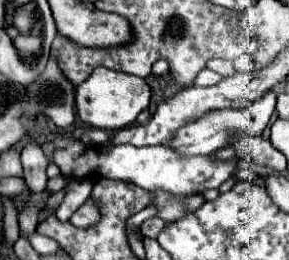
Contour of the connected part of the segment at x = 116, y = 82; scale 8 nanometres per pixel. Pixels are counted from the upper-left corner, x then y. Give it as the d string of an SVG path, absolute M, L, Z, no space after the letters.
M97 67L79 87L75 93L75 107L81 121L97 129L123 129L131 125L141 111L149 107L151 89L141 77L133 77L121 71Z

